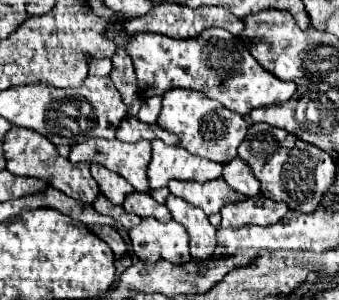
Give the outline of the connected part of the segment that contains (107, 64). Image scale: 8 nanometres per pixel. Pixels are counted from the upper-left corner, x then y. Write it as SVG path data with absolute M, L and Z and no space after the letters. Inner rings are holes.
M93 59L89 63L89 75L109 77L109 73L111 73L111 59Z

